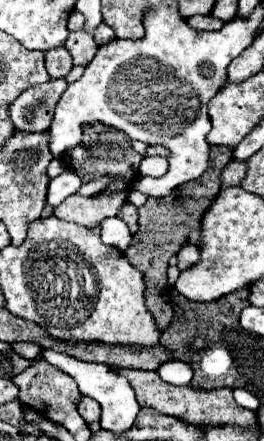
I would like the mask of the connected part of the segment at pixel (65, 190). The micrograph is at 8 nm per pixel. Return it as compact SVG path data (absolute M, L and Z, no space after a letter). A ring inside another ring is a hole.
M65 170L61 176L53 178L49 182L49 192L47 192L47 204L49 206L59 206L67 196L75 194L81 186L81 178L73 170Z

